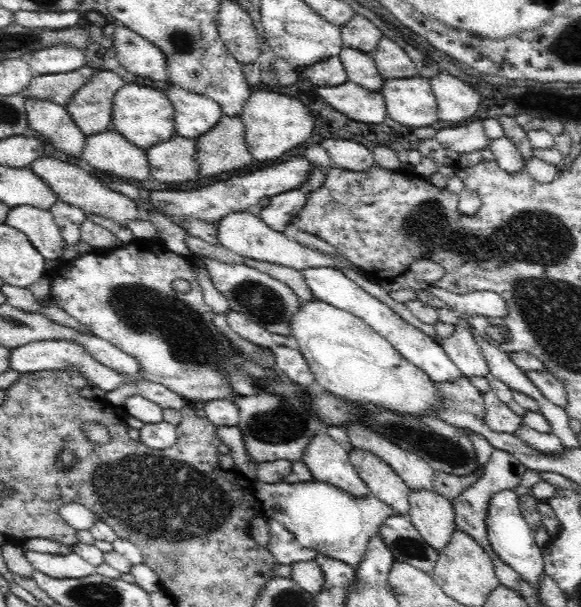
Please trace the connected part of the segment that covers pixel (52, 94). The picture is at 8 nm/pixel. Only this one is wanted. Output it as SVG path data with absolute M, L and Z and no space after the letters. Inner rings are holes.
M85 64L68 73L34 76L22 94L25 98L44 99L64 107L95 73L93 67Z

